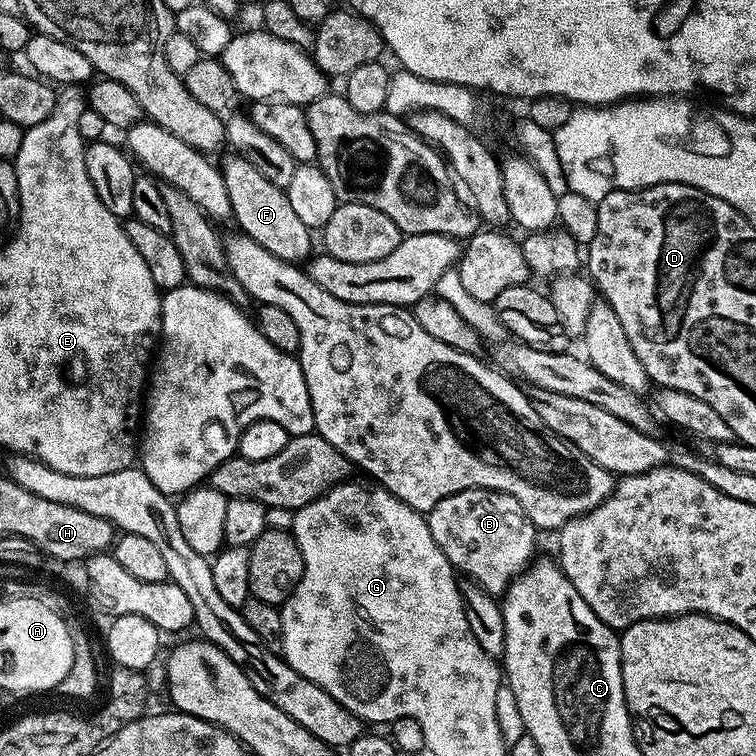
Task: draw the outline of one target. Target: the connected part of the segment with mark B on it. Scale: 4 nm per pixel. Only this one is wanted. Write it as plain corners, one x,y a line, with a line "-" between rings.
471,488
458,490
458,494
450,494
442,498
426,514
430,534
434,534
434,542
446,554
461,577
467,578
471,583
477,584
482,590
488,592
493,598
503,597
522,572
533,563
536,552
536,535
538,529
528,515
524,512
522,502
505,492
495,492
489,488

